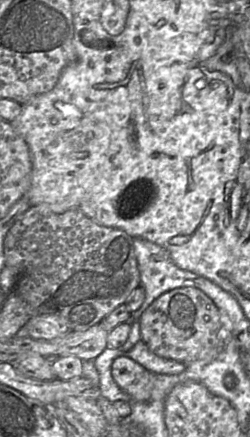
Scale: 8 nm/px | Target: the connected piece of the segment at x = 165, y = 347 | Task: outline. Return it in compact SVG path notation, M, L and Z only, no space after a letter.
M180 287L160 295L142 313L138 323L141 341L162 358L188 364L213 360L224 350L224 341L218 338L220 311L211 298L195 287Z

